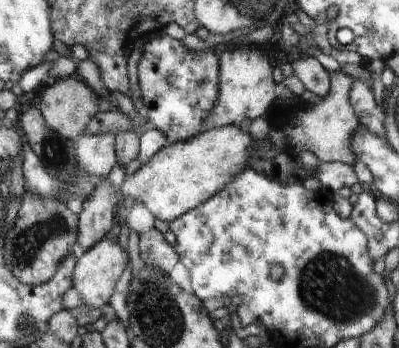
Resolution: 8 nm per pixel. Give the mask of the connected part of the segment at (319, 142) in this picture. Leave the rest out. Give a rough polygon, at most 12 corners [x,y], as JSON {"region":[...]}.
{"region":[[328,73],[330,91],[295,116],[270,119],[287,153],[353,167],[360,124],[349,98],[354,78]]}

